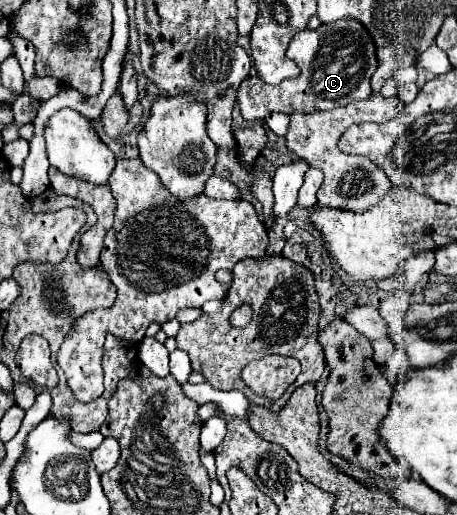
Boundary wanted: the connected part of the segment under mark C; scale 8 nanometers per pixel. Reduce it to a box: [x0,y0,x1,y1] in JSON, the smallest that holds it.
[237,18,377,120]

